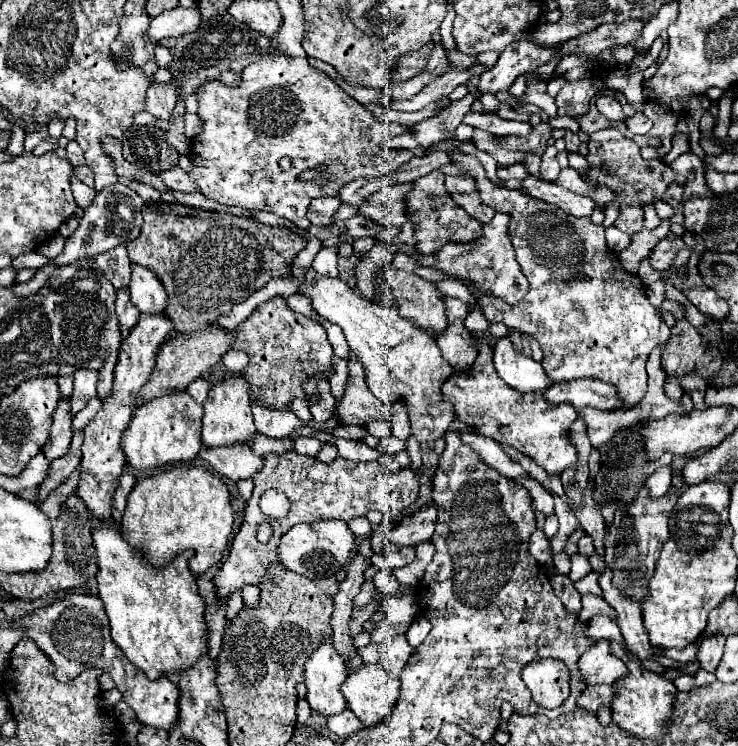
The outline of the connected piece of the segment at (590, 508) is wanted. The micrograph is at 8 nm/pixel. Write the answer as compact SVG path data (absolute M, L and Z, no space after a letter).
M589 482L585 496L583 496L583 508L579 508L577 512L579 518L579 526L593 538L595 550L597 554L603 554L603 538L605 538L605 520L597 508L597 502L593 500L593 482Z

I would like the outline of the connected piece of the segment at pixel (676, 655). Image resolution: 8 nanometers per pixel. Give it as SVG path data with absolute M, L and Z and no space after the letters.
M689 644L687 648L681 648L681 650L677 650L677 648L659 648L661 650L661 654L663 656L667 656L667 658L673 658L673 660L677 660L677 662L689 662L689 660L695 660L695 656L697 656L697 648L693 646L693 644Z

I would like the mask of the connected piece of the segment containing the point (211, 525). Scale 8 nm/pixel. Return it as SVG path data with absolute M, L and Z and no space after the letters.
M175 466L171 470L163 470L155 476L137 478L135 488L127 500L127 508L123 512L123 536L129 540L129 544L143 548L147 552L147 558L153 566L167 564L183 550L195 550L195 556L189 560L189 568L193 574L203 574L207 568L215 566L223 558L223 550L227 548L229 536L233 532L233 520L235 512L231 508L229 500L229 486L213 472L209 472L203 466Z

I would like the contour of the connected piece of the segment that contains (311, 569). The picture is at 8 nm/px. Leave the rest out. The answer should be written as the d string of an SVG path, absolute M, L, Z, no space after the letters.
M315 520L315 524L299 524L293 526L279 544L279 558L283 568L309 576L311 580L319 580L323 576L335 576L349 562L355 550L355 536L347 522L335 520Z

